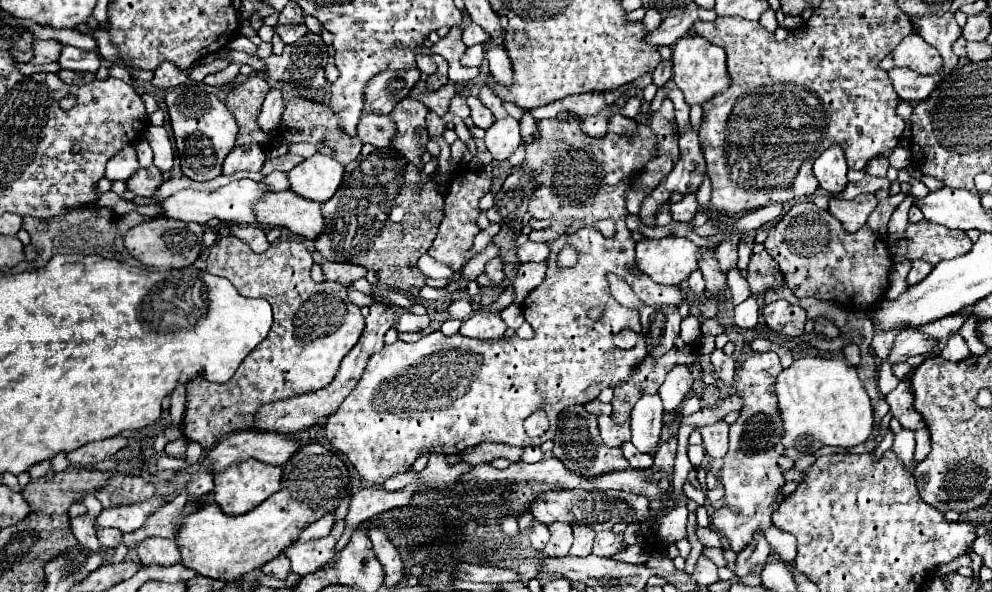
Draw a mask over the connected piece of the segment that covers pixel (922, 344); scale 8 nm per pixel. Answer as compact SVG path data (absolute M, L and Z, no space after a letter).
M909 327L909 329L903 329L903 331L897 335L897 339L895 339L895 343L893 343L891 351L889 351L887 361L889 361L891 365L903 363L903 361L907 361L907 359L913 357L913 355L929 353L931 347L933 347L933 337L923 335L921 331Z

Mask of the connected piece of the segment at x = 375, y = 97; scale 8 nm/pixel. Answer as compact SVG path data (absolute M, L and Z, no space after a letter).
M419 69L383 71L375 75L365 87L363 113L391 113L395 103L409 95L413 85L421 79Z

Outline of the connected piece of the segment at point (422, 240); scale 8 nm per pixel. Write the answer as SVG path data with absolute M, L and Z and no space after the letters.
M363 145L361 155L345 165L345 175L337 193L323 203L323 217L327 223L325 231L315 239L315 249L325 261L349 261L373 269L381 287L395 289L409 297L419 297L419 291L425 287L425 275L419 271L417 259L431 247L443 219L443 197L437 191L433 175L423 185L421 175L423 169L395 153L395 149Z

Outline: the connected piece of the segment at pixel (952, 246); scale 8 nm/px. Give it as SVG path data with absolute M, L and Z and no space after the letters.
M925 219L909 225L905 237L909 239L907 257L911 261L923 259L933 265L945 259L955 259L959 255L965 255L973 247L973 241L963 231L951 231L943 225L929 223Z

